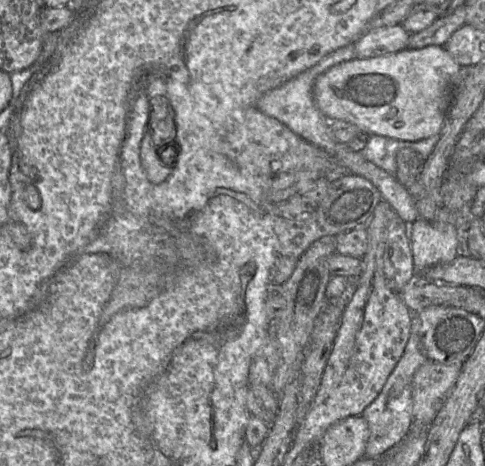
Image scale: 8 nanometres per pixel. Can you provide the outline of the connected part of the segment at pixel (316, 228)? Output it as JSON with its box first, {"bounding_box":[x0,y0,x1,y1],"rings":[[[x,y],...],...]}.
{"bounding_box":[275,174,381,259],"rings":[[[349,174],[330,182],[327,195],[314,211],[303,213],[292,219],[280,215],[275,218],[276,253],[299,259],[320,238],[337,236],[359,229],[360,224],[373,216],[381,199],[379,190],[362,176]]]}

